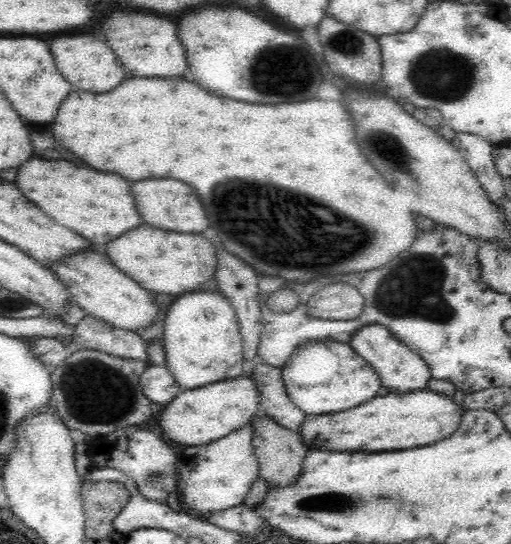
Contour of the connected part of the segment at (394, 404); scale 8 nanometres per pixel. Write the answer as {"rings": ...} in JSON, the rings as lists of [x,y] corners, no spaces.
{"rings":[[[426,387],[404,394],[389,392],[386,396],[372,398],[362,406],[338,414],[324,414],[324,416],[305,414],[304,422],[298,428],[298,432],[306,448],[314,447],[314,449],[336,452],[402,450],[402,448],[434,444],[450,436],[458,430],[462,412],[453,396]]]}

